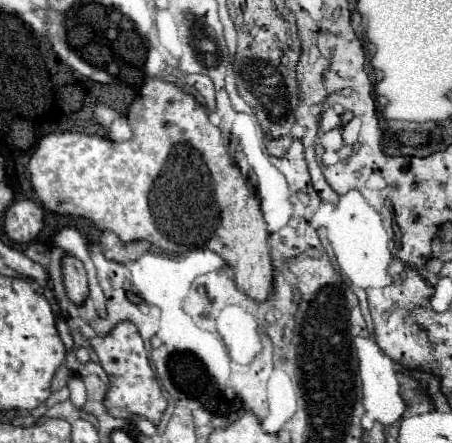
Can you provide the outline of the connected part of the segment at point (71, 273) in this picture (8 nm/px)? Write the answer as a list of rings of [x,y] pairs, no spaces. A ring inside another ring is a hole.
[[[66,255],[64,261],[64,285],[68,299],[74,305],[82,305],[88,299],[88,279],[86,279],[86,269],[82,261],[78,261],[74,255]]]

